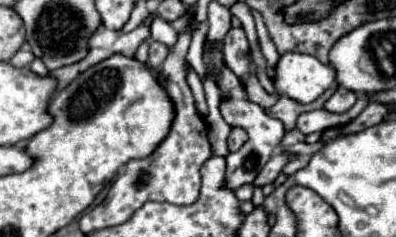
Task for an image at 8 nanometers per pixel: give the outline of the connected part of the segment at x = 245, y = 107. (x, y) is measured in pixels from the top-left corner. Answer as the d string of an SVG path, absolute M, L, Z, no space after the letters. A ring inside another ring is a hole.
M232 95L220 97L220 113L230 127L242 127L248 133L248 141L242 145L242 149L236 153L230 153L226 157L228 165L226 165L224 187L236 191L238 187L254 181L254 175L258 175L258 171L266 165L266 161L274 153L274 149L280 145L280 141L284 137L284 127L282 127L282 123L278 123L278 119L270 117L260 105L248 101L246 97L232 97Z

